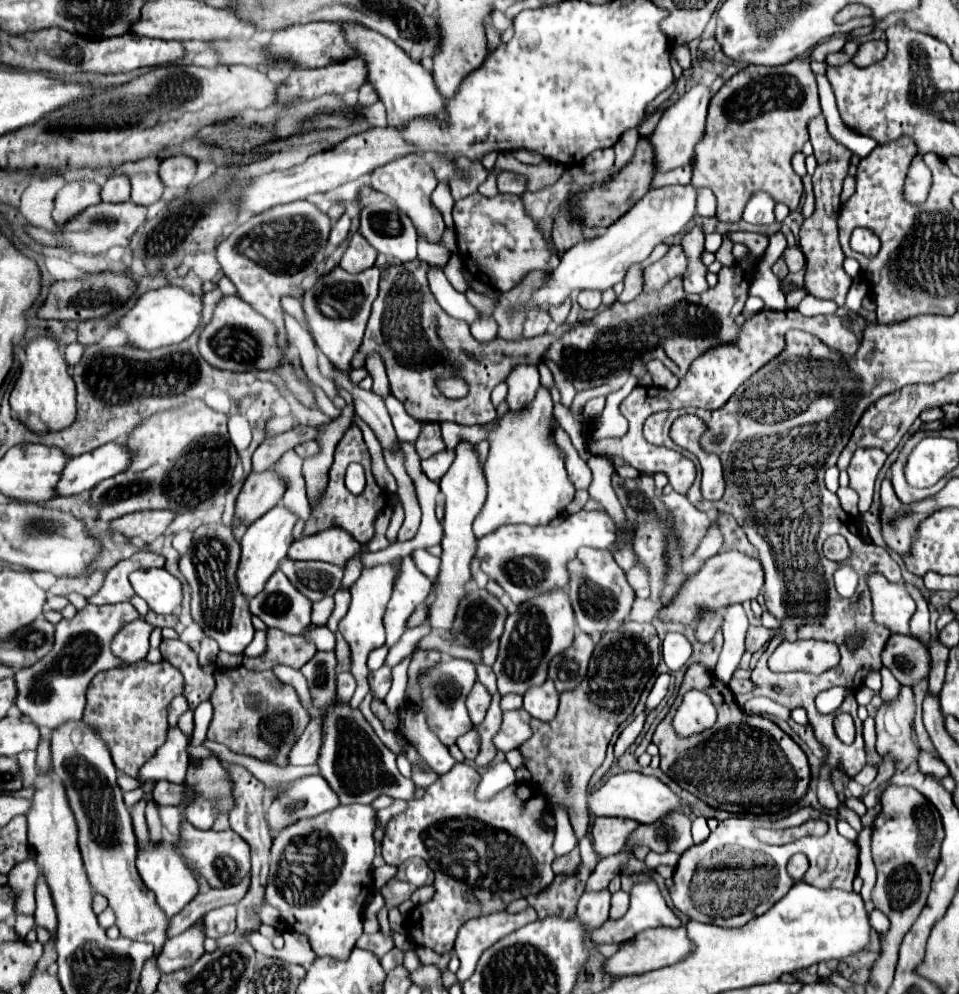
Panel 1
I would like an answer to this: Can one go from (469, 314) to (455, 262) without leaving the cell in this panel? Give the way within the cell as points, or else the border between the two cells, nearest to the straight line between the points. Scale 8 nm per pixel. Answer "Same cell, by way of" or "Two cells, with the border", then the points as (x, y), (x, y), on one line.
Two cells, with the border (442, 268), (444, 274), (447, 276), (447, 279), (449, 280), (449, 283), (452, 284), (452, 286), (458, 292), (461, 292), (462, 294), (466, 295)

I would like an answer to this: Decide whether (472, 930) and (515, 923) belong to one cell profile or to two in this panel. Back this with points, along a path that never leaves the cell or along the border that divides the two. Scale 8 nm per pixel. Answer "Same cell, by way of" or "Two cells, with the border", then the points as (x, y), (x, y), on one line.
Same cell, by way of (494, 929)

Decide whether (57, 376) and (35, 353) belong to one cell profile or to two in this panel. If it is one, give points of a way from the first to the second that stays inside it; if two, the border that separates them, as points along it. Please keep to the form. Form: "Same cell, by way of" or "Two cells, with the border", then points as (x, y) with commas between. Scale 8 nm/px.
Same cell, by way of (42, 348)

